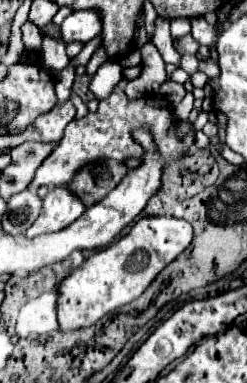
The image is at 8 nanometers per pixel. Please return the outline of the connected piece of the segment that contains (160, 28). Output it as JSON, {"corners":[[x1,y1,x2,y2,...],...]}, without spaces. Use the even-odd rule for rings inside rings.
{"corners":[[157,18,152,42,154,42,154,46,160,50,160,56,164,58,166,64,174,64,176,68,180,68,180,54,178,54,178,50,174,48,169,19]]}

